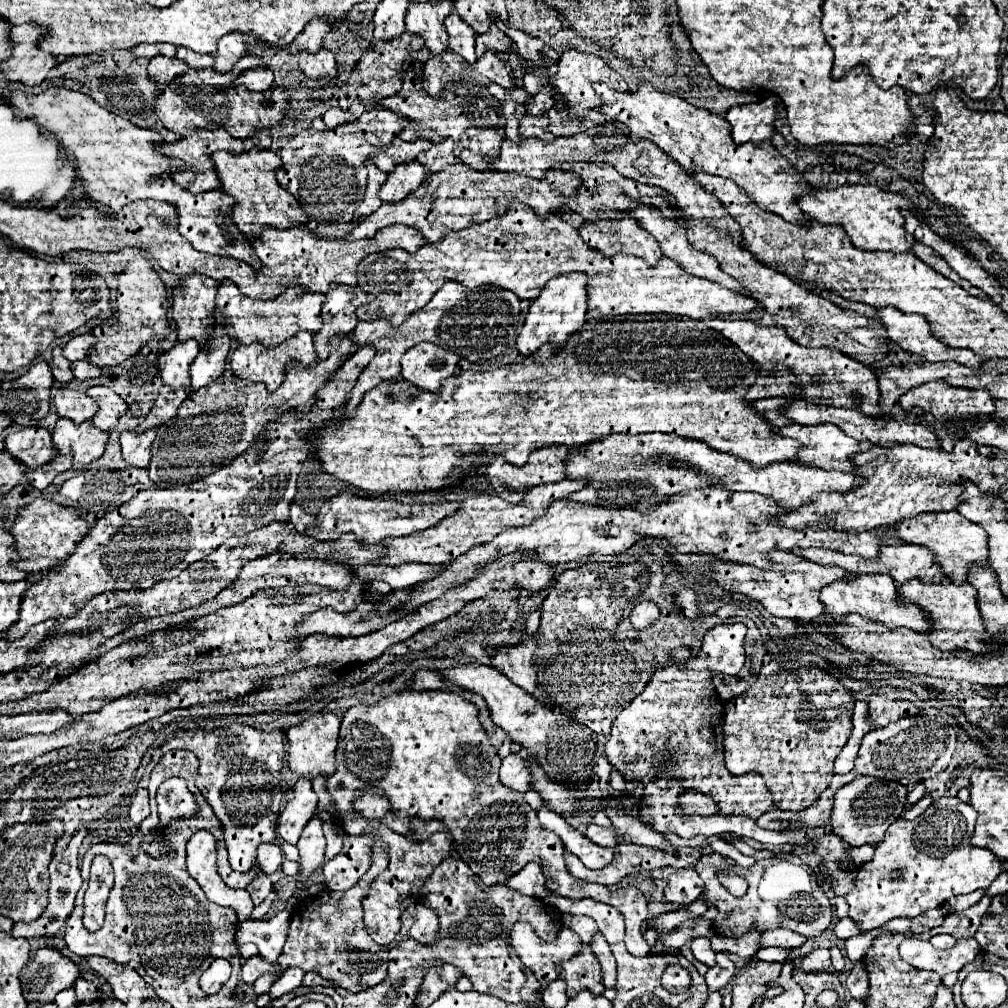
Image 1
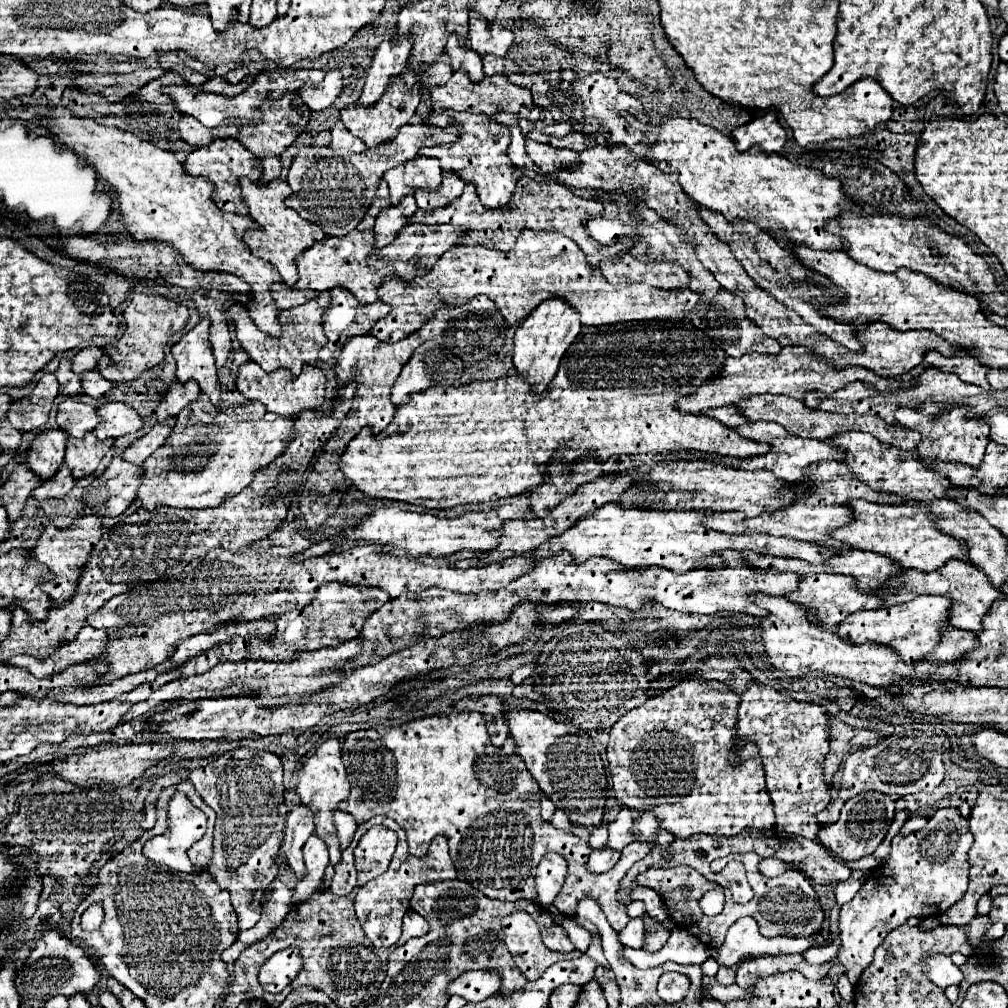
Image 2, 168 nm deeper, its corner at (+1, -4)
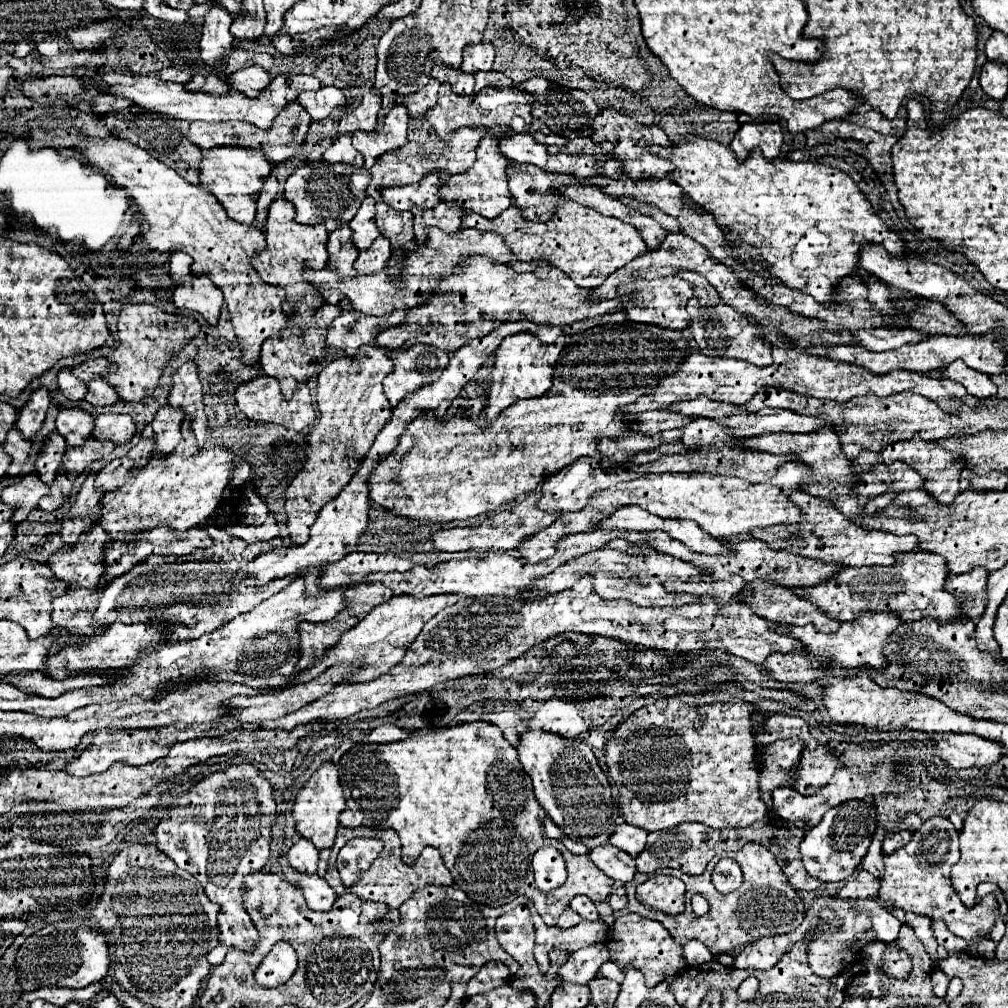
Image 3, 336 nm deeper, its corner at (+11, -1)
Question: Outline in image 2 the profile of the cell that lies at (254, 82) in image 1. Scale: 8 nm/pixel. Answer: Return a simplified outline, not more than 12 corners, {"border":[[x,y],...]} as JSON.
{"border":[[213,77],[201,85],[207,93],[235,97],[243,93],[251,79],[231,85],[221,77]]}

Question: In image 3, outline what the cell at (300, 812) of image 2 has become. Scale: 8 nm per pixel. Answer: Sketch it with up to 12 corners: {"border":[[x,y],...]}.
{"border":[[287,854],[279,864],[285,880],[303,890],[311,910],[329,910],[337,894],[317,874],[293,872]]}

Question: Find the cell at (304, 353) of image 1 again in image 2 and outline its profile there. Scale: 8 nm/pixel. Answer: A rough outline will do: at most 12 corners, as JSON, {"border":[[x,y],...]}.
{"border":[[255,361],[239,369],[237,389],[267,411],[295,417],[321,411],[325,375],[303,367],[265,373]]}

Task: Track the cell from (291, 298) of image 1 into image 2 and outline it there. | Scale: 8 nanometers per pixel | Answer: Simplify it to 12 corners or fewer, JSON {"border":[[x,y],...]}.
{"border":[[331,295],[281,311],[279,339],[263,335],[239,303],[237,339],[263,371],[295,377],[327,343]]}

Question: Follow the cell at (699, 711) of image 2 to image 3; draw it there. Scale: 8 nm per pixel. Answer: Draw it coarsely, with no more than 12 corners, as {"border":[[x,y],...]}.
{"border":[[661,696],[605,764],[647,832],[767,814],[749,702]]}

